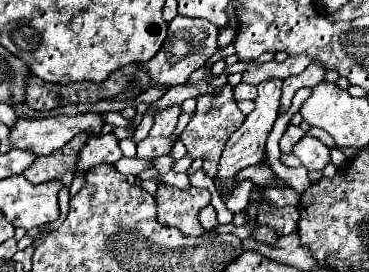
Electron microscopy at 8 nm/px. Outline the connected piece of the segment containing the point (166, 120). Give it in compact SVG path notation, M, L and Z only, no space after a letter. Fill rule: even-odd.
M171 105L169 109L157 113L155 117L155 125L151 129L151 137L169 137L175 127L177 127L177 119L181 115L181 105Z

